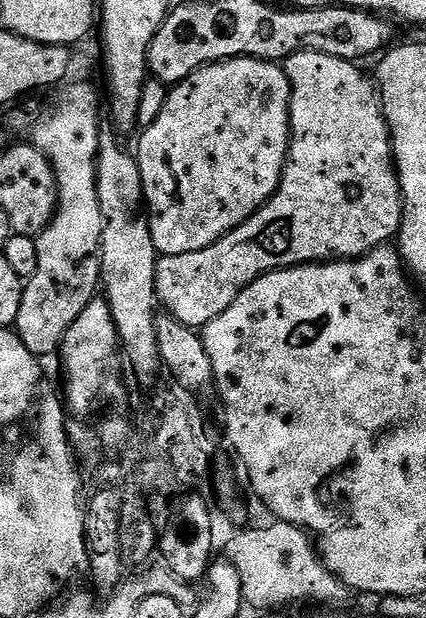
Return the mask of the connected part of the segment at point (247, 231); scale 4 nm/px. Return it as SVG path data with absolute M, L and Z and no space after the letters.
M296 52L283 61L283 67L289 79L289 156L285 160L285 170L281 174L281 184L277 192L263 205L258 212L247 222L243 222L235 230L231 230L219 242L207 246L198 252L187 254L171 254L161 256L157 261L155 270L155 286L157 287L157 303L168 315L173 316L179 322L183 322L188 328L204 329L223 310L235 302L237 295L251 282L255 282L264 272L274 272L280 268L294 268L296 264L319 264L330 260L356 260L359 256L377 248L388 245L401 230L401 215L403 214L403 202L401 201L401 183L397 177L397 162L393 158L393 137L388 122L385 120L385 112L381 109L381 98L377 91L377 85L360 72L358 65L351 60L335 58L331 54L322 52Z

